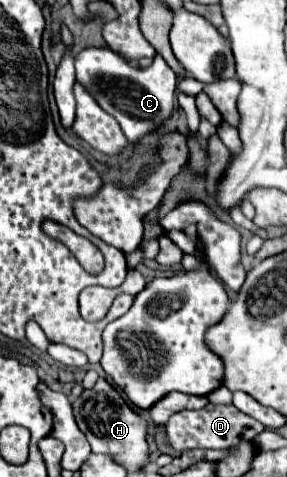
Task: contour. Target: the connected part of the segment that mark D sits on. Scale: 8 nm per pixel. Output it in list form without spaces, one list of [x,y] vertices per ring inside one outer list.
[[[207,403],[207,407],[199,411],[179,411],[171,415],[171,419],[165,425],[167,429],[167,441],[169,445],[183,453],[189,449],[225,449],[233,447],[241,441],[253,441],[259,433],[263,433],[267,427],[253,417],[241,413],[235,405],[213,405]]]

